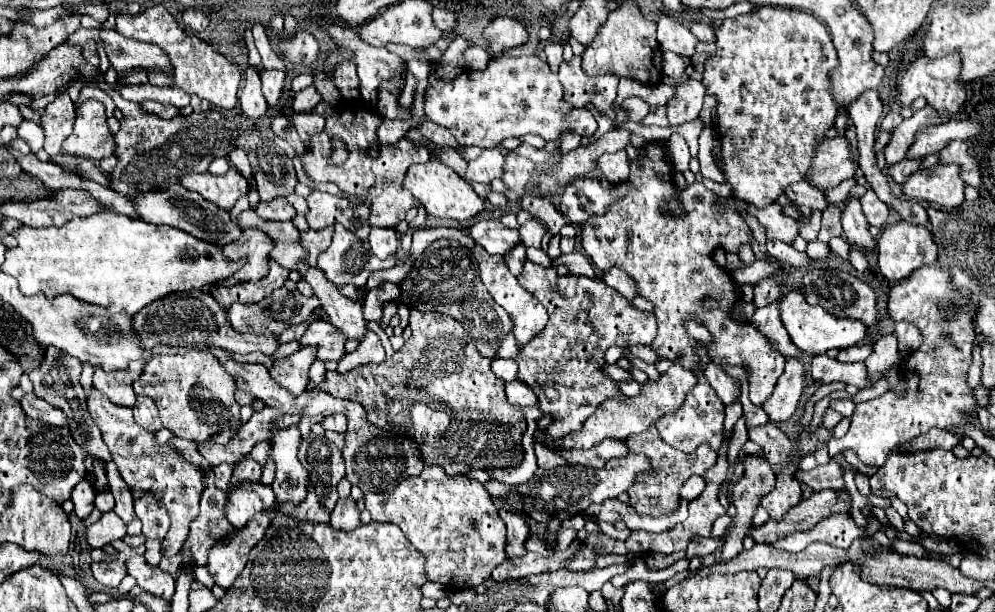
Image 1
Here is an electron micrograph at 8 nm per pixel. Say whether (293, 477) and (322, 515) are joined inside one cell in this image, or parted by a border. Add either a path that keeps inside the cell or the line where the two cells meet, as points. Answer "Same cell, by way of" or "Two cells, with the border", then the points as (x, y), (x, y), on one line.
Two cells, with the border (281, 508), (288, 503), (294, 504), (295, 506), (301, 505), (301, 502), (303, 502), (303, 500), (307, 497), (308, 483), (310, 483)

